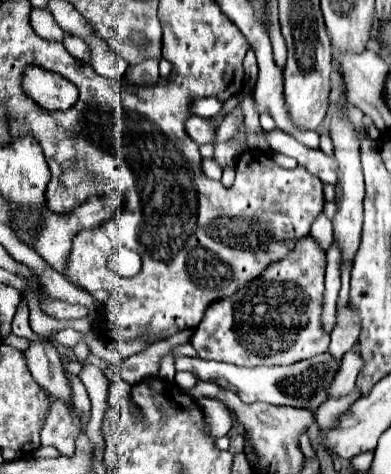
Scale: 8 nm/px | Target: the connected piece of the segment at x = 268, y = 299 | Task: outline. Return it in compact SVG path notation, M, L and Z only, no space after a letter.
M311 236L301 238L295 244L295 250L285 260L271 264L257 280L235 292L235 296L217 300L207 308L205 318L191 338L197 356L203 360L229 362L235 366L287 366L323 354L329 346L329 336L321 328L323 276L325 254Z

